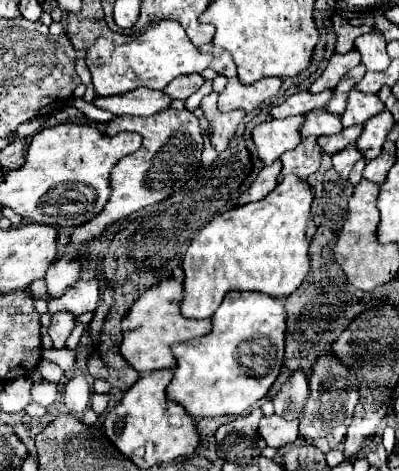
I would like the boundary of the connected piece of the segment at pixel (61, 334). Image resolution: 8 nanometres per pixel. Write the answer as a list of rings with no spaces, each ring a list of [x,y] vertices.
[[[58,312],[52,316],[48,332],[56,350],[66,348],[66,338],[70,336],[72,328],[74,328],[74,316],[70,312]]]

